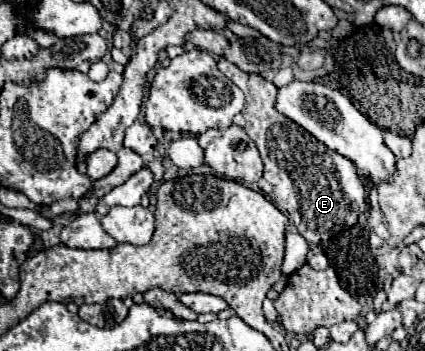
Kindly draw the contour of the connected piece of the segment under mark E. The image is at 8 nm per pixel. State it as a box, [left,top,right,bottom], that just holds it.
[217,58,367,244]

